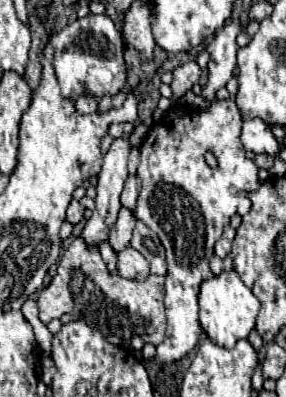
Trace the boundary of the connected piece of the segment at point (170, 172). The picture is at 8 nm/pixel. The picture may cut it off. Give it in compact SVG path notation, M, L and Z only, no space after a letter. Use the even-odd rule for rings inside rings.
M230 22L220 28L208 44L208 82L200 90L200 96L208 102L208 108L192 108L186 104L174 104L158 128L162 134L146 134L140 144L140 196L134 216L142 220L150 230L158 234L166 248L168 280L166 280L166 316L168 328L162 344L156 346L154 362L158 366L180 362L194 346L202 334L198 320L198 292L200 284L212 278L208 266L214 244L220 240L224 226L234 214L244 216L250 212L252 202L246 198L248 192L256 192L258 166L254 160L246 158L244 146L240 142L242 118L234 100L218 100L216 92L226 86L232 78L236 66L236 36L240 32L238 22ZM212 150L216 154L218 166L210 168L204 154Z

